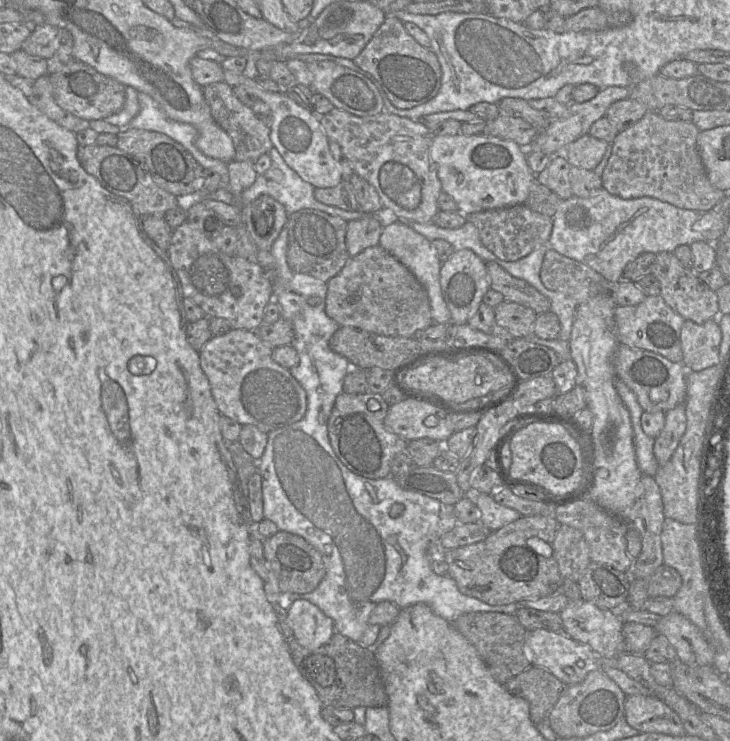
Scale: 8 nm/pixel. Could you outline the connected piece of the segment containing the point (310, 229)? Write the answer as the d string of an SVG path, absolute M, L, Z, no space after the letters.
M302 209L288 216L287 263L295 273L312 276L327 283L349 260L346 247L347 222L338 216Z

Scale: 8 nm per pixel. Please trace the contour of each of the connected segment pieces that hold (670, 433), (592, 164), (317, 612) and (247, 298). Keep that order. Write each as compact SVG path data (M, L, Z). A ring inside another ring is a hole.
M685 403L665 412L664 427L654 438L653 453L659 465L665 465L686 429Z
M585 134L577 140L568 144L561 153L569 164L574 167L594 170L601 162L608 143Z
M298 599L287 603L287 622L292 629L292 638L304 648L317 649L326 644L335 633L333 620L308 600Z
M188 221L172 231L167 253L184 297L197 304L205 317L223 318L233 329L257 330L261 326L265 306L273 299L273 283L257 262L224 254ZM235 286L242 291L239 297L231 292Z

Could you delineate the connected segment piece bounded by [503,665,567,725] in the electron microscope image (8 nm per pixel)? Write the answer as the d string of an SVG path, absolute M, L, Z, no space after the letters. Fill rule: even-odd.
M536 665L529 666L503 686L511 695L528 702L530 719L535 725L547 721L550 710L567 688L548 670Z

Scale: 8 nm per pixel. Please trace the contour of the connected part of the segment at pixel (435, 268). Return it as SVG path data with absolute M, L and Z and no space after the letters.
M398 221L383 227L379 238L379 245L403 264L425 288L429 298L433 323L446 323L451 321L451 314L443 299L440 287L440 269L442 263L431 241L403 222Z

